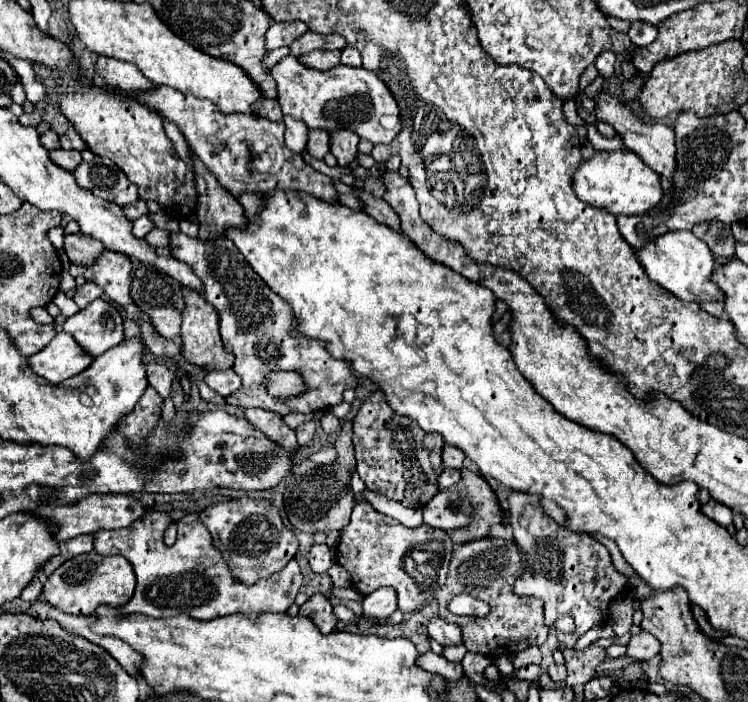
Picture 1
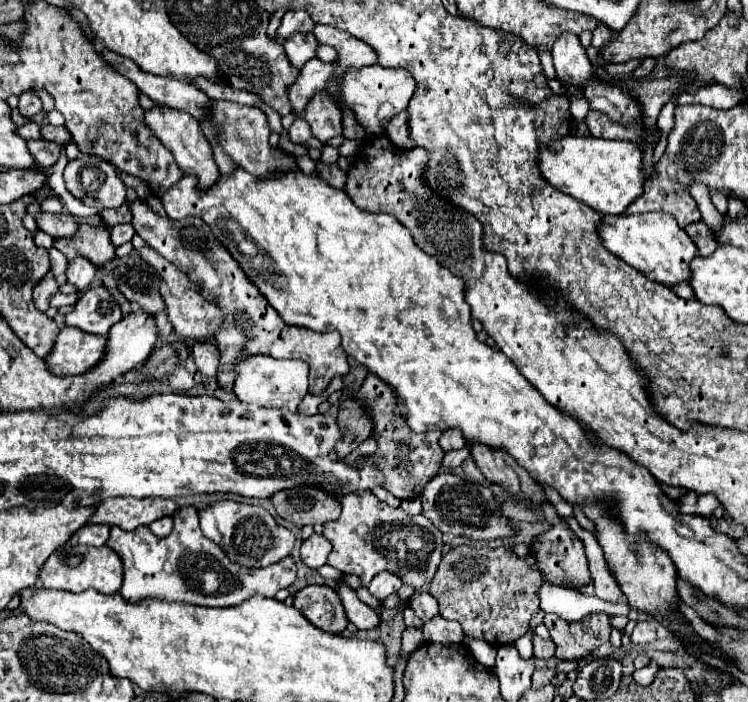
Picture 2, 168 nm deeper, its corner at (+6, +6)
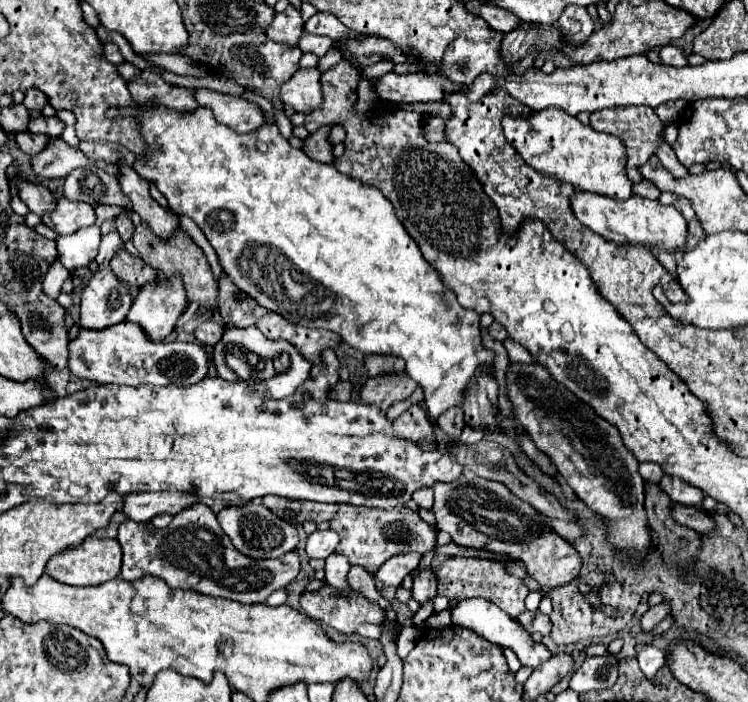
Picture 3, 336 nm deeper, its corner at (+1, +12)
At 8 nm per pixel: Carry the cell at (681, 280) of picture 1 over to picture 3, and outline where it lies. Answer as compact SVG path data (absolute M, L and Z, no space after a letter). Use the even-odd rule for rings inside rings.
M575 190L575 196L571 196L571 208L581 224L585 224L593 232L601 234L603 238L615 244L631 242L631 244L647 244L649 248L681 252L685 238L687 238L687 222L683 214L677 208L663 206L657 200L649 200L641 196L631 196L627 200L615 200L615 198L595 194L595 192Z

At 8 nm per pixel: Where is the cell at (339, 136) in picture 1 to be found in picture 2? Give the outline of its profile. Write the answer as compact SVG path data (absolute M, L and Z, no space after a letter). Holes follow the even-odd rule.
M312 98L302 118L312 126L312 134L322 144L342 134L342 112L330 98Z

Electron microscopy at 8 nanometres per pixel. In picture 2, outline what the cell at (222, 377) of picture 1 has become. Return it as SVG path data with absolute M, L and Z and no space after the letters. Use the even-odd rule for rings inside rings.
M210 342L194 344L192 356L194 356L196 368L198 368L206 378L216 378L220 354L218 354L218 348L216 348L214 344L210 344Z

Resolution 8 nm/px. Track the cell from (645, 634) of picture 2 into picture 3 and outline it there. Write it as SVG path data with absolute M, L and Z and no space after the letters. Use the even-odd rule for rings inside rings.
M661 602L661 604L657 604L657 606L651 606L651 608L643 614L643 618L641 618L643 630L653 630L669 612L671 612L671 606L669 606L667 602Z

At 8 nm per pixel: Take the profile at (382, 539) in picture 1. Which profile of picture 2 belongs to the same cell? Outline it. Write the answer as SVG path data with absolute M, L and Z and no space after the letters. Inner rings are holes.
M364 490L364 492L356 492L356 494L346 494L342 496L342 514L338 520L334 522L328 522L324 524L324 536L330 540L332 544L332 552L328 556L328 564L334 566L336 570L340 570L342 574L354 574L360 578L362 586L368 586L370 580L378 574L378 572L392 572L392 574L398 574L402 578L404 584L412 586L414 590L420 590L426 582L432 582L436 570L438 570L438 550L432 552L430 556L430 562L426 566L426 570L414 570L414 568L408 568L408 572L404 572L398 564L394 562L386 562L386 558L380 554L378 546L376 546L376 534L378 530L382 528L388 528L388 526L398 526L398 524L418 524L418 522L424 522L424 526L434 534L434 542L436 546L442 544L442 534L438 528L434 528L434 524L424 518L422 514L418 516L408 516L402 508L390 508L388 504L380 502L370 490Z

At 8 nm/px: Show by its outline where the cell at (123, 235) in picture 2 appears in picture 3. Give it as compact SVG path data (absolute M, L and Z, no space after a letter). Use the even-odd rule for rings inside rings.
M109 232L101 238L101 246L99 246L99 254L95 258L95 262L99 264L97 274L89 280L89 284L83 288L81 292L81 326L89 328L89 330L103 330L109 328L113 324L119 324L127 318L127 312L131 308L131 296L129 290L123 286L123 282L111 272L109 268L109 256L115 254L115 248L123 248L123 240L119 236L119 232Z

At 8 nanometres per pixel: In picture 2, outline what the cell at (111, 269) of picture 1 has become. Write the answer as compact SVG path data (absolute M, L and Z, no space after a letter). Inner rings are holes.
M82 224L74 238L60 238L54 246L68 258L88 258L96 268L104 268L104 264L116 258L116 248L112 244L108 228Z

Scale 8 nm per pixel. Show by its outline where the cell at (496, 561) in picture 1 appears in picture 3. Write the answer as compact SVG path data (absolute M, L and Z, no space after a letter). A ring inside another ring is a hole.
M447 558L435 570L435 576L437 576L437 592L447 596L449 600L451 598L463 600L463 598L479 596L479 598L485 598L485 600L497 604L513 620L519 616L519 612L525 610L525 596L529 594L529 588L521 580L509 576L505 572L503 562L485 560L485 558Z

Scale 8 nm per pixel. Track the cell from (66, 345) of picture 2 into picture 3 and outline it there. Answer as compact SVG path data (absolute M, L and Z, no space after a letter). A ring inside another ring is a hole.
M125 320L105 330L79 330L79 336L69 342L69 370L97 384L193 386L207 376L209 356L201 344L153 342L139 324Z

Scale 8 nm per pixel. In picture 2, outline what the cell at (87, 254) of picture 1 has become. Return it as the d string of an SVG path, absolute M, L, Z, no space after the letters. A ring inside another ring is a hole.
M42 212L38 216L38 228L52 238L72 238L78 232L78 222L70 214L50 214Z

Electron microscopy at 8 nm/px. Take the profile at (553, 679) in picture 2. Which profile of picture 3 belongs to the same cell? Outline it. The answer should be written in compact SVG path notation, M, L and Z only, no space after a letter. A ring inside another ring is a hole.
M467 598L467 600L461 600L455 610L453 610L453 622L457 626L463 626L463 628L471 628L473 632L477 632L481 638L501 646L501 648L509 648L515 652L515 656L519 658L519 662L523 666L539 666L543 660L547 660L551 656L551 652L543 646L543 644L537 644L533 642L531 634L517 622L513 620L509 614L505 614L501 608L497 608L495 604L483 600L483 598Z

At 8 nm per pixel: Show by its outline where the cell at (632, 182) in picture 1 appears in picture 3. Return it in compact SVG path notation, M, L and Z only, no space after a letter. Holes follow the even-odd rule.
M547 108L547 110L537 110L531 112L527 118L517 116L511 118L509 114L503 116L503 134L507 138L507 142L523 156L523 160L527 160L527 164L531 164L535 170L547 174L547 176L555 176L557 180L569 182L573 188L577 190L589 190L595 194L603 194L615 200L627 200L631 196L631 188L633 184L627 180L627 174L623 172L625 168L625 154L623 154L623 142L615 140L615 136L607 136L601 132L595 132L591 126L581 124L575 116L563 112L561 108Z

